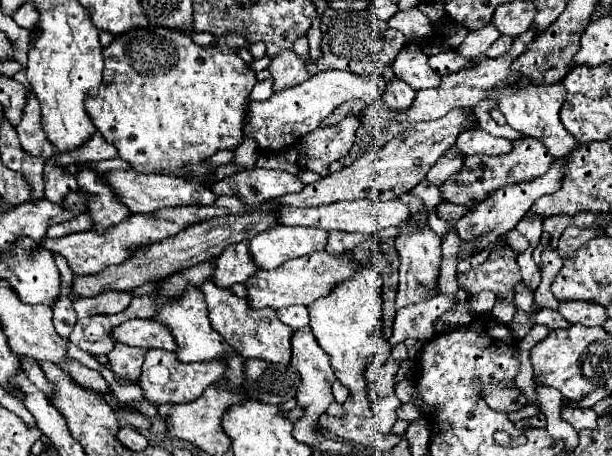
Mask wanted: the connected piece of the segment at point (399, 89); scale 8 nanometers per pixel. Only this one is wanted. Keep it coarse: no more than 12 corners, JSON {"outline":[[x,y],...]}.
{"outline":[[395,79],[387,85],[385,103],[403,113],[415,99],[415,89]]}

